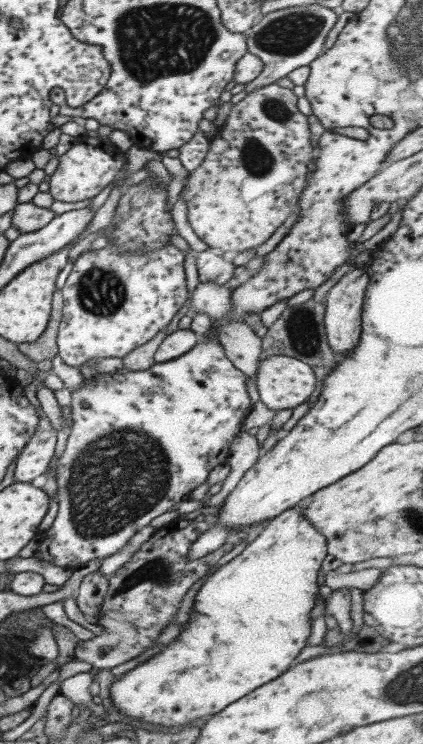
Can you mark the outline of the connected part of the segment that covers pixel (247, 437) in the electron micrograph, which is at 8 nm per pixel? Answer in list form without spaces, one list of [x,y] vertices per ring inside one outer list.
[[[240,431],[230,445],[230,454],[226,462],[230,464],[230,472],[225,480],[222,481],[222,490],[214,496],[208,496],[208,484],[202,484],[196,487],[189,496],[189,499],[208,500],[206,506],[221,507],[224,499],[230,496],[230,492],[236,488],[241,478],[246,474],[249,468],[252,468],[260,458],[260,444],[255,436],[248,431]]]

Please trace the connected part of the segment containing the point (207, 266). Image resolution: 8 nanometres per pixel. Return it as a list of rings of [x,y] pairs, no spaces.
[[[206,250],[196,253],[199,282],[214,282],[224,285],[234,272],[232,262],[227,262],[221,253]]]

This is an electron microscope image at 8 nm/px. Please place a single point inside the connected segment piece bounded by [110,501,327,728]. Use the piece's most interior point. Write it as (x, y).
(250, 619)

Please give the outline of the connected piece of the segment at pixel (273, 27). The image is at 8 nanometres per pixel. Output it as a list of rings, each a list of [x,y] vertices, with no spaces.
[[[319,4],[308,6],[291,6],[266,14],[256,20],[247,37],[247,49],[264,63],[263,71],[258,78],[245,86],[246,94],[259,88],[275,83],[278,78],[284,78],[293,70],[309,64],[324,51],[327,34],[338,24],[339,14],[331,8]]]

